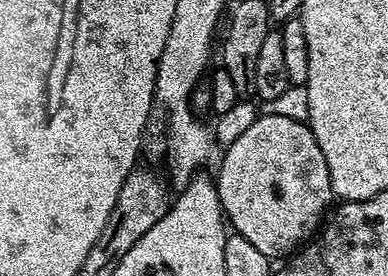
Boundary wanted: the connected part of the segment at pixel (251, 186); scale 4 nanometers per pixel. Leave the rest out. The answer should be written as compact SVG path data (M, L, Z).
M262 113L251 124L251 128L247 128L247 132L235 140L235 144L224 147L223 153L225 155L221 158L221 167L215 173L215 181L221 213L236 234L270 260L292 255L302 243L314 237L330 209L329 201L334 201L335 195L331 188L331 176L327 172L327 160L323 160L323 151L302 119L300 122L285 114Z

